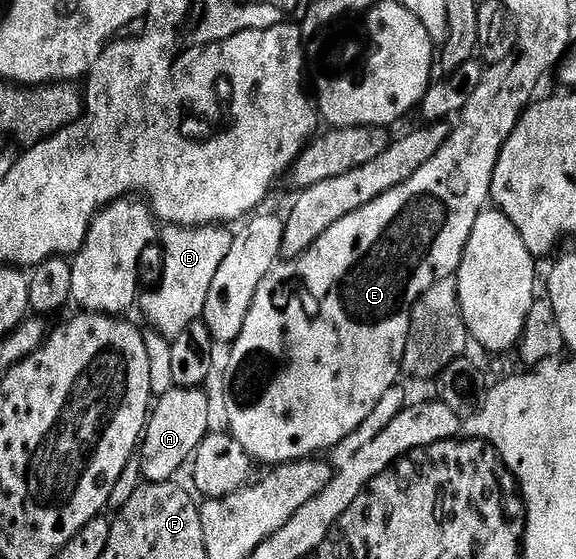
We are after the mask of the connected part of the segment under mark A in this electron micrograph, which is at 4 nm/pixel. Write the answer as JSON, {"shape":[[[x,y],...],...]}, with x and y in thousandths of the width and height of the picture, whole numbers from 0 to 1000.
{"shape":[[[302,694],[271,714],[252,758],[248,789],[241,798],[248,855],[253,864],[290,862],[311,837],[342,810],[342,800],[365,775],[366,725],[358,699],[349,694]]]}

